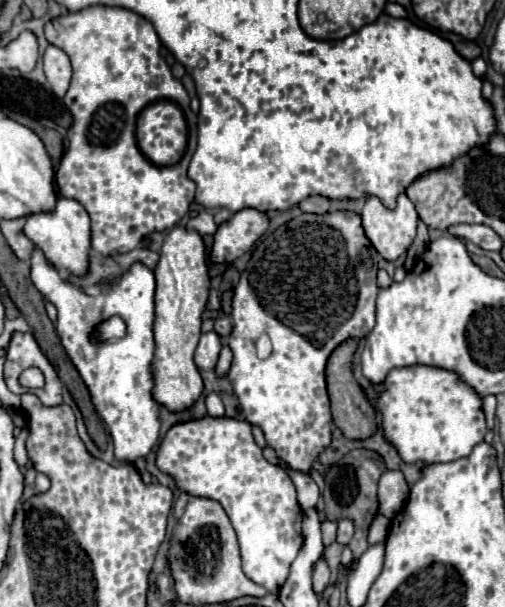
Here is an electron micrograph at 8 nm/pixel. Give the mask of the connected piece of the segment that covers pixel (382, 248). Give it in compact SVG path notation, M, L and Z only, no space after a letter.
M400 194L396 210L388 210L376 196L368 196L362 210L362 226L384 260L398 260L416 236L418 214L406 194Z

